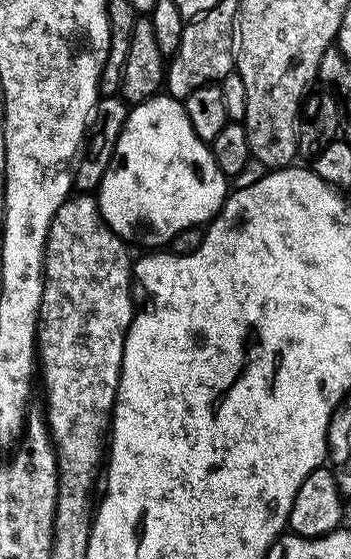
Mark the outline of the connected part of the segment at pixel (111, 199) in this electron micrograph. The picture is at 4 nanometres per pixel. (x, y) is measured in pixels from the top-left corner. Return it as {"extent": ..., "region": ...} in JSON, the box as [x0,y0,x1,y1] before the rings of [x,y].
{"extent":[96,94,228,250],"region":[[[169,94],[151,96],[127,111],[124,126],[114,143],[114,153],[96,189],[98,209],[106,225],[131,245],[147,244],[150,250],[169,245],[170,239],[180,234],[180,230],[197,228],[213,220],[227,195],[228,178],[220,166],[216,166],[211,145],[192,130],[185,103]]]}

